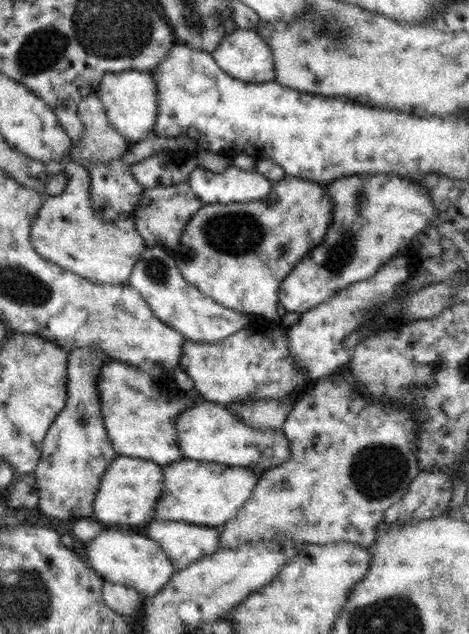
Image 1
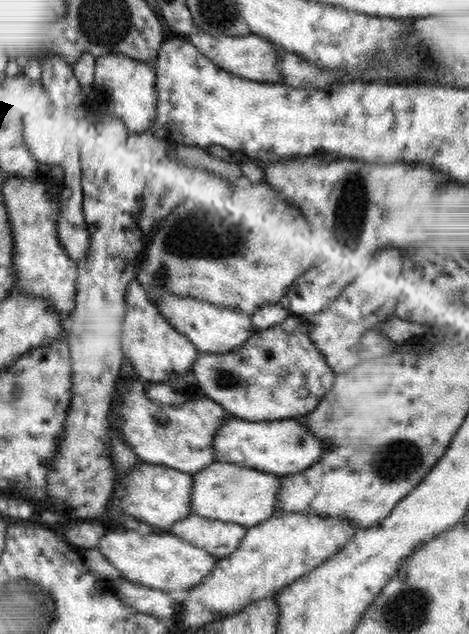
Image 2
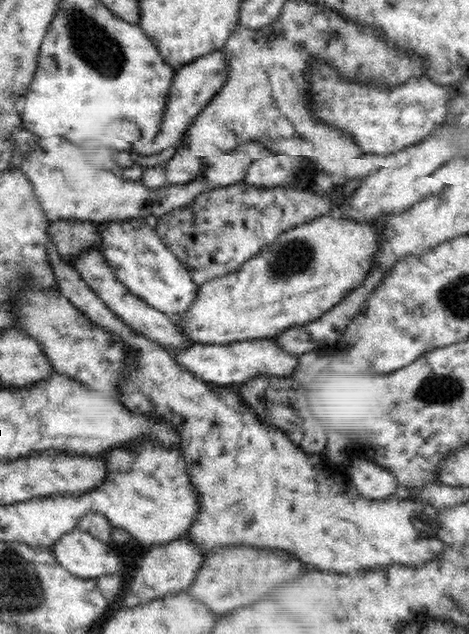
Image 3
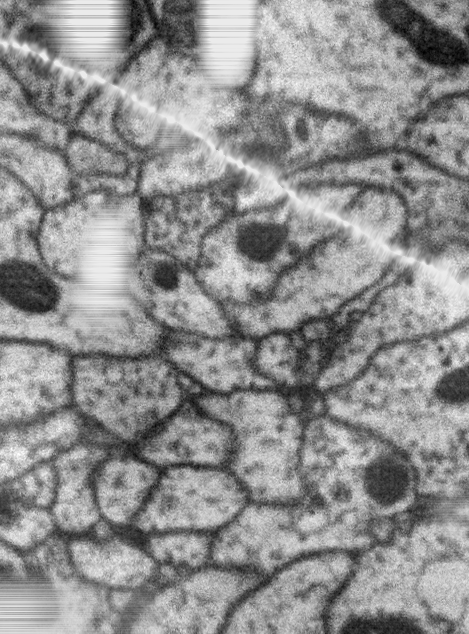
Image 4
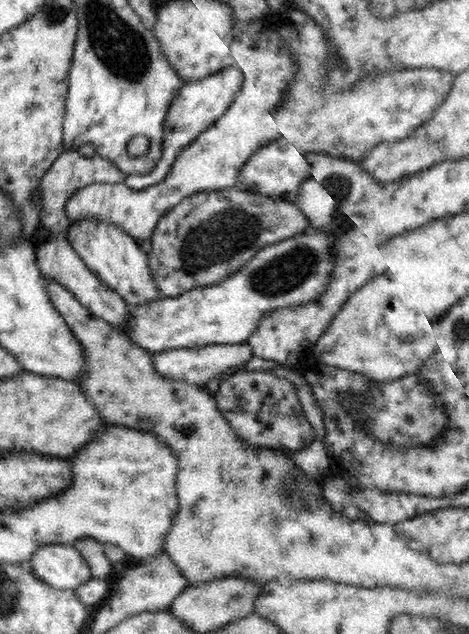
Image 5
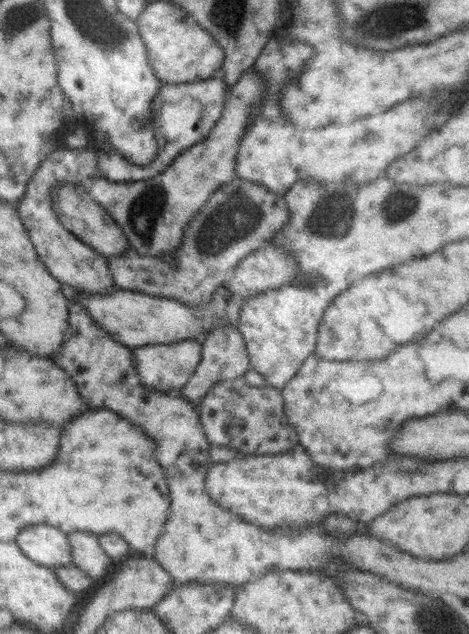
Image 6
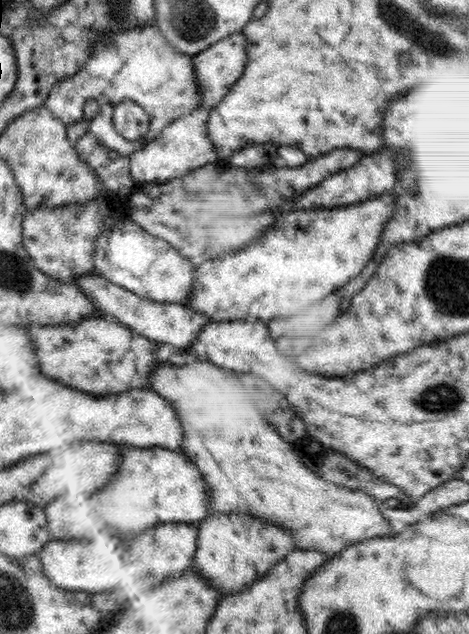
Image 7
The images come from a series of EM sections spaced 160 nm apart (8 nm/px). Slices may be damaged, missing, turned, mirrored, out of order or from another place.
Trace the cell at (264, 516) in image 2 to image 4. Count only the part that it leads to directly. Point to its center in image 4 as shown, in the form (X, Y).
(185, 500)

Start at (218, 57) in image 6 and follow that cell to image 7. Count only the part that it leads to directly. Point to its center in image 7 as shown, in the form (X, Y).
(191, 14)

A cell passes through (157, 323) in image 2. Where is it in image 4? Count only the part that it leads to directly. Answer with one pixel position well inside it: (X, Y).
(22, 300)

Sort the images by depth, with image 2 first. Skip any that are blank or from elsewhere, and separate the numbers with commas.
2, 1, 4, 7, 3, 5, 6

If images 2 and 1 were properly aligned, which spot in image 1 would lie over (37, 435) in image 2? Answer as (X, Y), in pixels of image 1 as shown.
(35, 437)

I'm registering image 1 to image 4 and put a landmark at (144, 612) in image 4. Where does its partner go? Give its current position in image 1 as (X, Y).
(136, 608)

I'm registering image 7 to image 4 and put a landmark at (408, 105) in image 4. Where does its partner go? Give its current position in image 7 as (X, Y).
(402, 101)

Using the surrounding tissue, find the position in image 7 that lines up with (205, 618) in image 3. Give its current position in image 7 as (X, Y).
(194, 612)

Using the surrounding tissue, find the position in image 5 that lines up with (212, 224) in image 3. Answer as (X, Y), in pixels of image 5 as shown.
(193, 229)

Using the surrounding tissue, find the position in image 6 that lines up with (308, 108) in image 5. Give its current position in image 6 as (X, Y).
(313, 121)

